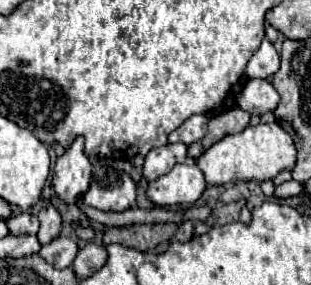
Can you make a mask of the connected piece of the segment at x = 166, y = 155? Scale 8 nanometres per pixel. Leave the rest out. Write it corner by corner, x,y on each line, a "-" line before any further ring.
183,142
177,144
165,144
161,148
153,148
145,156
143,164
143,176
147,180
157,180
159,176
167,174
175,164
187,162
187,146

